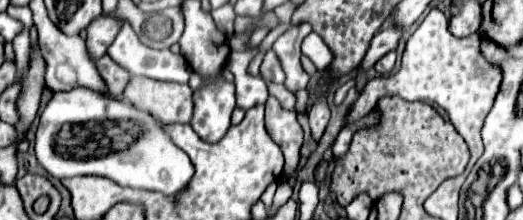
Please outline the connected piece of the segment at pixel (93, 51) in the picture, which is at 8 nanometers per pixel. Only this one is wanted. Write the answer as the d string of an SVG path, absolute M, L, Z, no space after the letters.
M96 18L90 26L88 26L88 38L86 38L86 48L90 52L90 56L94 60L102 58L106 54L106 48L110 46L110 42L114 42L114 34L118 34L118 30L122 28L122 20L114 20L114 18Z

